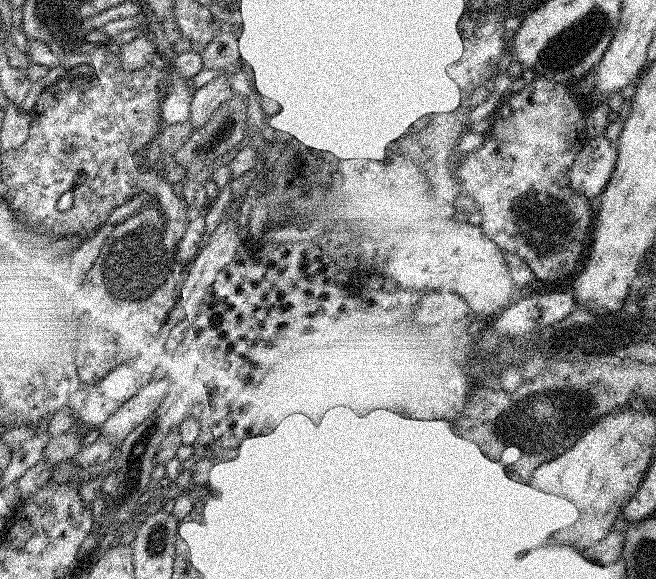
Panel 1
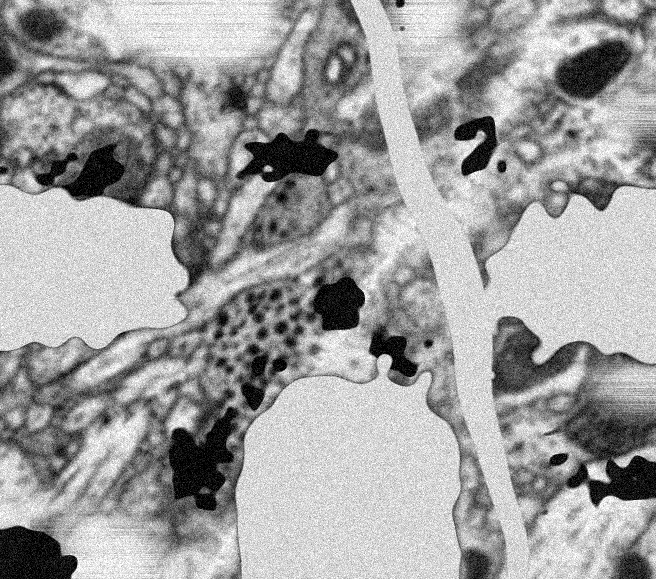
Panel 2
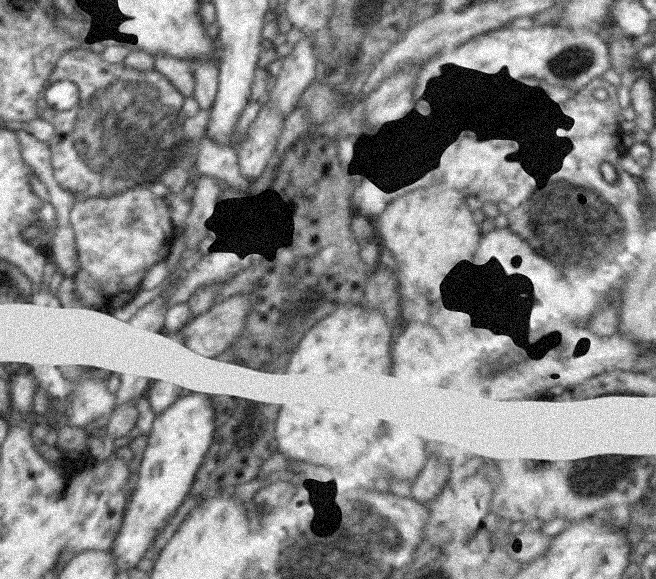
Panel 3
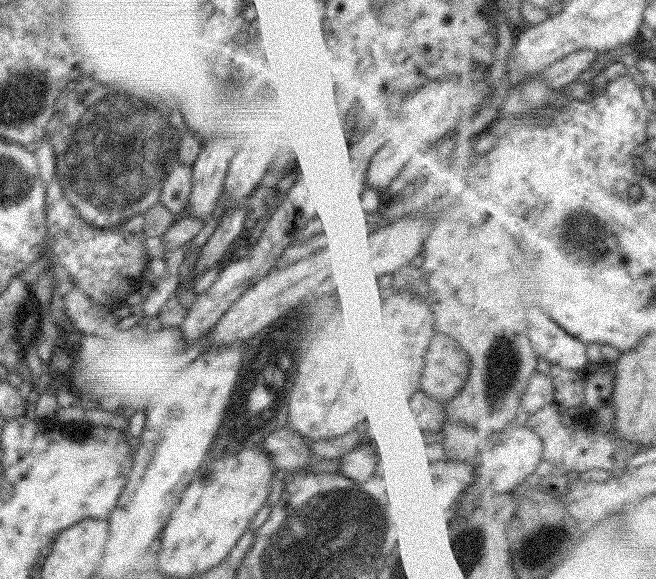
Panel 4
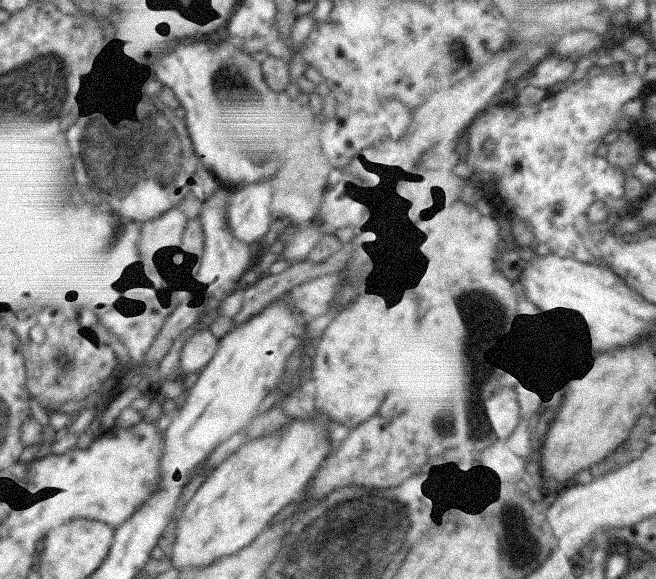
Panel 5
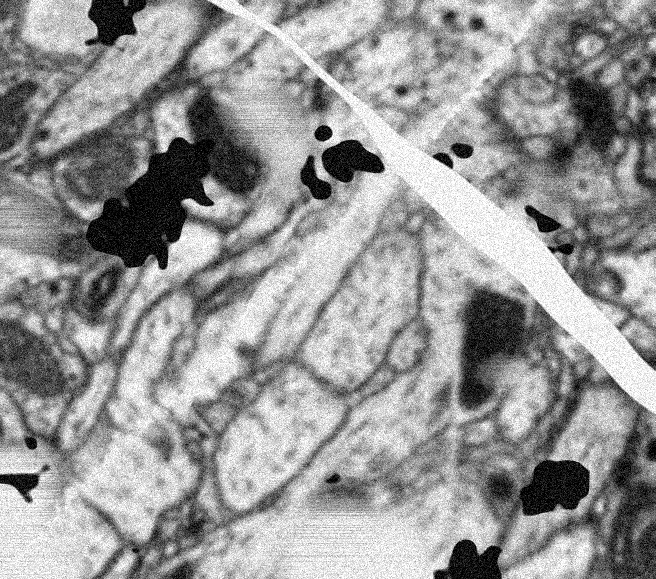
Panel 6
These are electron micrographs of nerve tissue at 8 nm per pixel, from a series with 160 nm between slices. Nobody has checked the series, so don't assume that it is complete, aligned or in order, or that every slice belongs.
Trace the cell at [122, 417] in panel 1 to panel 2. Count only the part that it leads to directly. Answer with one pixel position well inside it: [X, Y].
[164, 376]

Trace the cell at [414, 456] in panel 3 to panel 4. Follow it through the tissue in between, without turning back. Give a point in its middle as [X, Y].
[422, 414]

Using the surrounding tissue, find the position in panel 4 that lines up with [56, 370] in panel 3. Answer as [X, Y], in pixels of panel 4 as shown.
[52, 349]

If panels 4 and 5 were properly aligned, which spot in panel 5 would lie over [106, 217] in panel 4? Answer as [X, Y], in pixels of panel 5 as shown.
[129, 214]

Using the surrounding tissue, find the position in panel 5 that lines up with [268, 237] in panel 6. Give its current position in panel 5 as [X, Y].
[295, 222]

